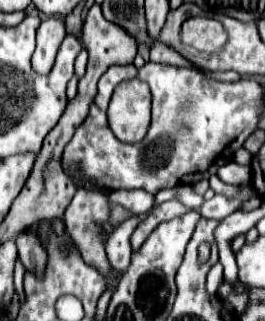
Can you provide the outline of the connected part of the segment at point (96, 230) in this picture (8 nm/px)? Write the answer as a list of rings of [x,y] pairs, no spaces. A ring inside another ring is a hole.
[[[78,189],[72,203],[66,209],[64,221],[66,231],[78,245],[86,263],[98,267],[108,277],[108,257],[104,251],[104,243],[98,237],[102,233],[100,221],[108,221],[108,199],[102,193],[92,193]]]

